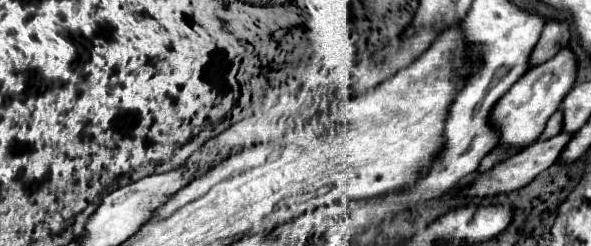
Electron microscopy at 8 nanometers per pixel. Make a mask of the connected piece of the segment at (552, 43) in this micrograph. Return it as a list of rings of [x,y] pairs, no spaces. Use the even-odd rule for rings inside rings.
[[[557,20],[547,22],[541,32],[541,38],[537,40],[537,46],[533,48],[529,56],[529,68],[539,66],[547,62],[549,58],[553,58],[559,52],[561,44],[567,44],[569,38],[571,38],[571,30],[567,22],[557,22]]]

